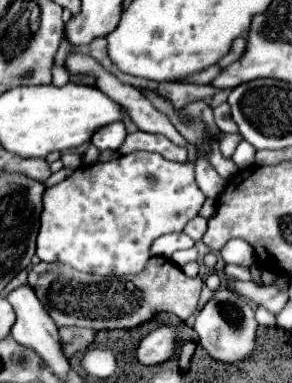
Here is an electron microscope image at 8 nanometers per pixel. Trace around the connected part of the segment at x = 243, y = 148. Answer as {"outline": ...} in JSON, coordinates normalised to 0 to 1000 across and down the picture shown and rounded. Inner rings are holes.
{"outline":[[[822,368],[822,379],[808,384],[808,431],[822,431],[822,441],[870,431],[870,399],[877,389],[863,379],[849,379],[842,368]]]}

